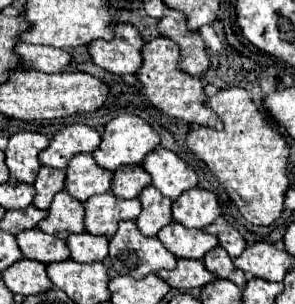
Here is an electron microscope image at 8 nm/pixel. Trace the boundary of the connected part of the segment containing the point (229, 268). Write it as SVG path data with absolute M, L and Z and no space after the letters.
M217 246L215 250L211 250L211 252L203 258L203 262L205 262L205 266L207 266L217 278L231 280L231 282L237 284L239 288L245 286L245 282L247 282L245 272L243 272L243 270L237 270L237 268L233 266L231 256L229 256L221 246Z

